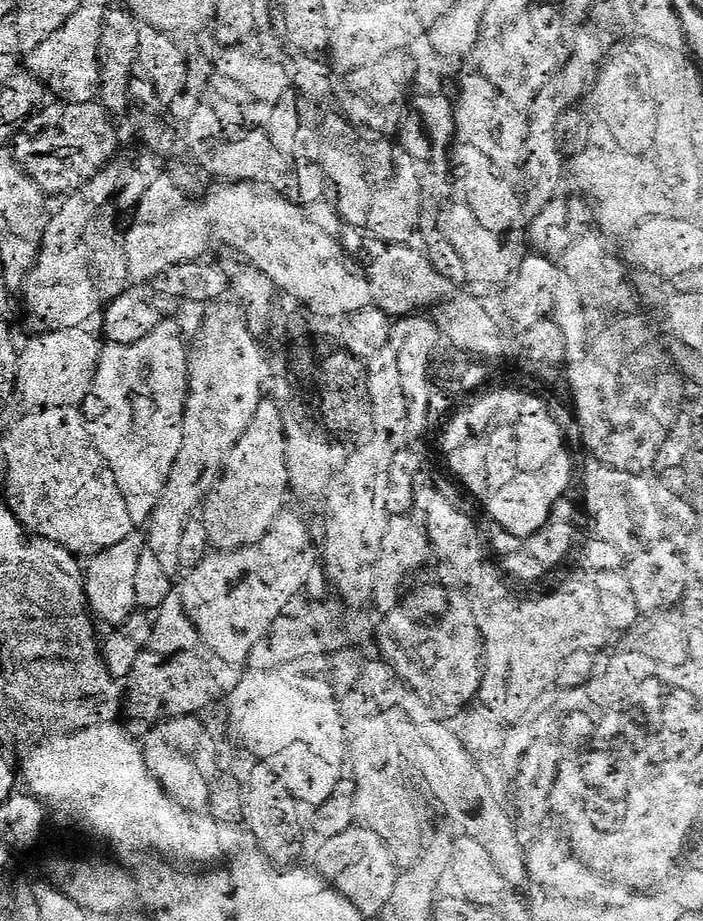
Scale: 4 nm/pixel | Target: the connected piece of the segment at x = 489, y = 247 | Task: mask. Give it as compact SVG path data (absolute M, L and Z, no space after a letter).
M457 202L437 213L439 232L454 247L458 258L462 260L464 285L467 293L476 299L490 300L507 285L511 275L511 263L506 258L506 250L500 242L501 237L483 226L470 210L468 204Z

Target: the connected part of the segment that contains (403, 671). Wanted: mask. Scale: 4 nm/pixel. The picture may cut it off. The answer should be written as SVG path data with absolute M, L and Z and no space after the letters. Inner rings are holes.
M428 584L410 592L394 606L394 610L390 610L390 614L386 614L374 633L374 639L380 643L379 655L394 670L394 674L398 674L404 687L402 711L414 722L447 724L455 721L455 716L457 719L477 699L480 690L482 645L478 622L474 622L472 603L463 591L455 592L440 584Z

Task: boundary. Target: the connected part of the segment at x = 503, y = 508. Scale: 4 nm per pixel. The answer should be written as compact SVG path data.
M519 472L502 490L489 495L488 505L484 508L484 516L488 521L484 524L484 532L488 535L488 544L501 557L507 558L527 545L528 539L538 530L542 530L553 519L552 503L546 498L546 486L543 475L539 472Z

